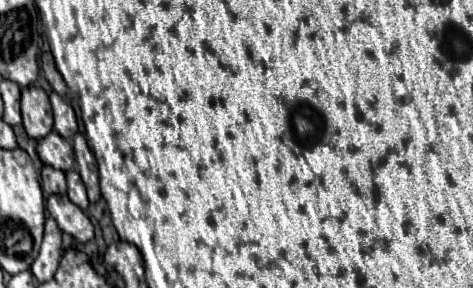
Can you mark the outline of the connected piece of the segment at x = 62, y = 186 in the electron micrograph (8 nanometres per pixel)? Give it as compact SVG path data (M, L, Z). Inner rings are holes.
M44 166L42 168L42 190L46 194L66 194L68 188L66 188L66 176L64 176L64 172Z

